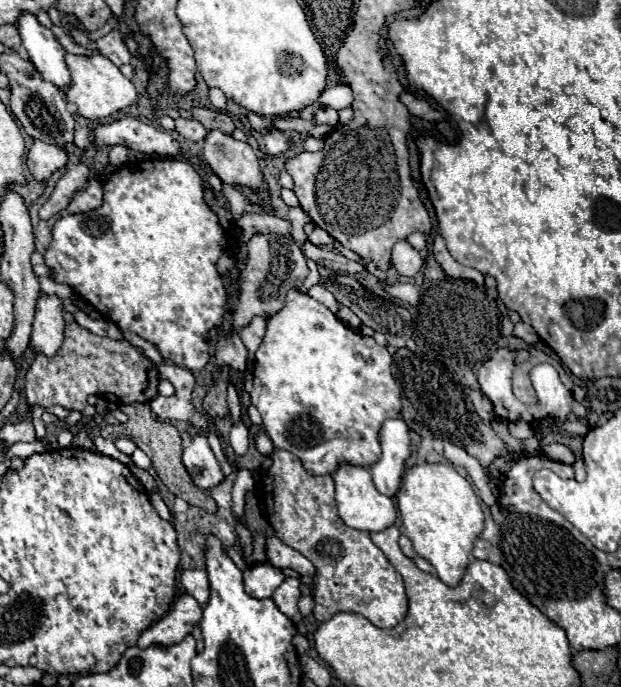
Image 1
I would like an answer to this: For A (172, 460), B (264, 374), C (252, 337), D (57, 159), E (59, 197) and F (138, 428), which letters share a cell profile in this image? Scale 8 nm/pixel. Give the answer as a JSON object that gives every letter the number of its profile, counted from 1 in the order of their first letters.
{"A":1,"B":2,"C":3,"D":4,"E":5,"F":1}

